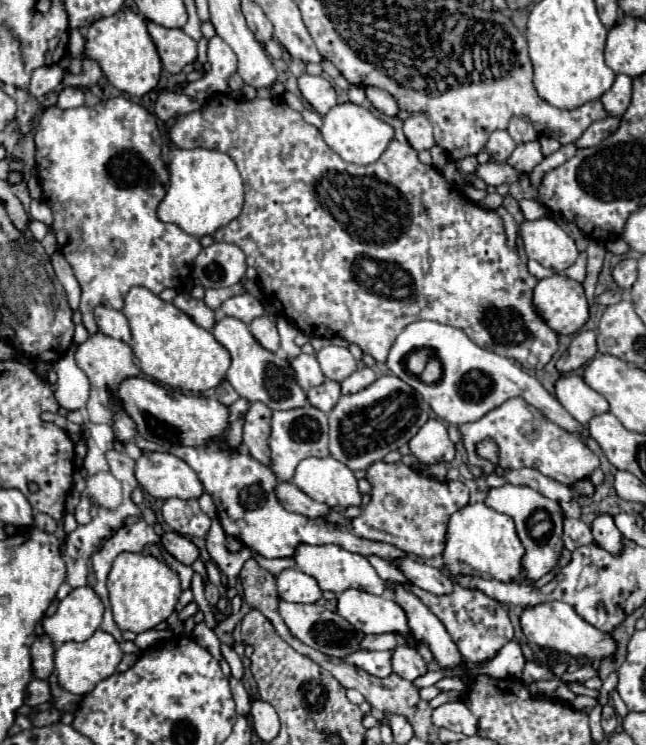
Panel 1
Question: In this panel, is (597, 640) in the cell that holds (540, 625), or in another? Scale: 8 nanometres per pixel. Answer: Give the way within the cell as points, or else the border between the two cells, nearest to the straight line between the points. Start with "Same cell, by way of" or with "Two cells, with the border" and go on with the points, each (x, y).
Same cell, by way of (568, 632)

